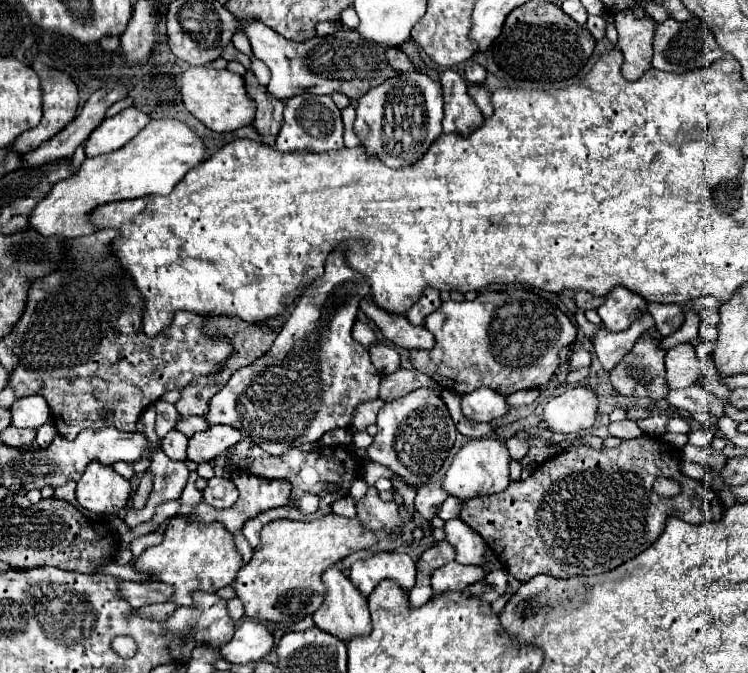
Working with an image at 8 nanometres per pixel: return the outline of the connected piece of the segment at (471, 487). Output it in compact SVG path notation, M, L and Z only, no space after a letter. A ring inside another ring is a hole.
M473 439L467 445L459 449L455 455L451 467L445 473L443 487L449 495L457 499L469 499L469 497L483 497L483 495L495 495L507 489L511 483L509 479L509 461L511 455L507 451L505 441L499 439Z

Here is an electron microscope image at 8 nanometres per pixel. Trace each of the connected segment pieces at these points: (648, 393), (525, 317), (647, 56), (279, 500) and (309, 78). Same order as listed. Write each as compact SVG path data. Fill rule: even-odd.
M641 337L641 357L633 351L615 365L609 373L611 385L619 395L631 397L639 387L639 397L647 399L665 399L669 389L665 381L665 351L659 345L659 339Z
M513 287L505 291L481 291L473 301L447 301L433 311L427 321L423 321L423 327L435 335L435 347L431 351L409 351L409 361L417 371L429 375L443 389L459 395L471 393L479 387L491 387L501 395L543 387L559 367L559 351L573 345L577 335L575 325L553 303L535 295L533 291Z
M627 9L615 15L615 25L619 31L617 45L625 55L623 77L639 79L647 69L651 69L655 21L651 21L651 17L637 19L633 11Z
M233 471L231 478L237 489L239 489L239 501L231 507L231 509L223 509L223 511L217 511L213 507L207 507L205 503L199 503L193 511L193 515L197 515L197 521L201 523L211 523L211 521L221 521L231 533L241 533L243 525L249 521L249 517L255 517L267 509L275 509L275 507L283 507L289 503L291 499L291 483L289 481L283 481L283 479L275 479L275 481L267 481L265 477L255 477L247 471Z
M263 23L245 25L243 31L247 33L253 53L271 69L271 83L267 91L287 101L299 93L315 93L315 95L333 95L343 93L349 99L359 99L367 89L381 85L387 77L395 77L395 69L385 59L385 47L375 45L373 41L363 41L359 33L353 29L341 29L327 37L313 37L311 41L289 41L269 29Z

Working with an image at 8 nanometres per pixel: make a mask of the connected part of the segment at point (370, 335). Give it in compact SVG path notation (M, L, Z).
M357 321L357 323L353 325L353 337L355 337L355 341L359 341L359 343L365 345L365 347L369 347L369 345L373 345L373 343L377 341L375 331L373 331L369 325L365 325L363 321Z

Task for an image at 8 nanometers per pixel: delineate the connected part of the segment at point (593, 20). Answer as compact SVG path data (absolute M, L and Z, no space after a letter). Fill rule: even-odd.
M589 15L585 27L591 31L591 35L593 35L595 39L603 39L603 37L605 37L605 19L603 19L603 17Z

